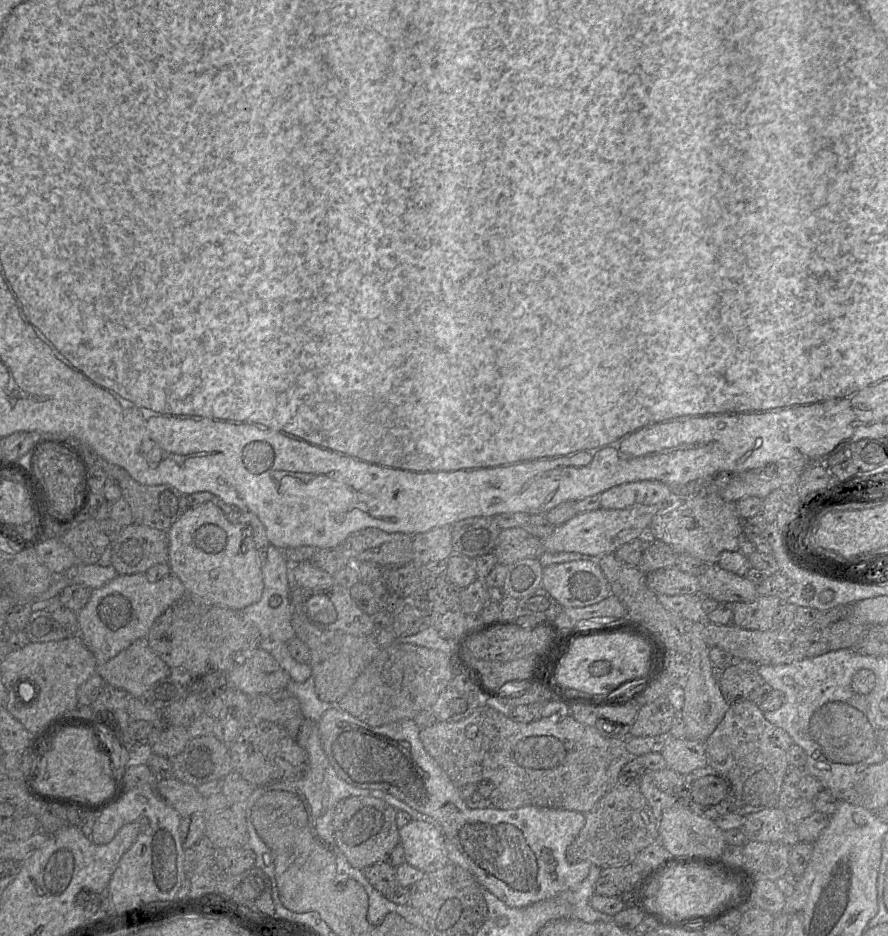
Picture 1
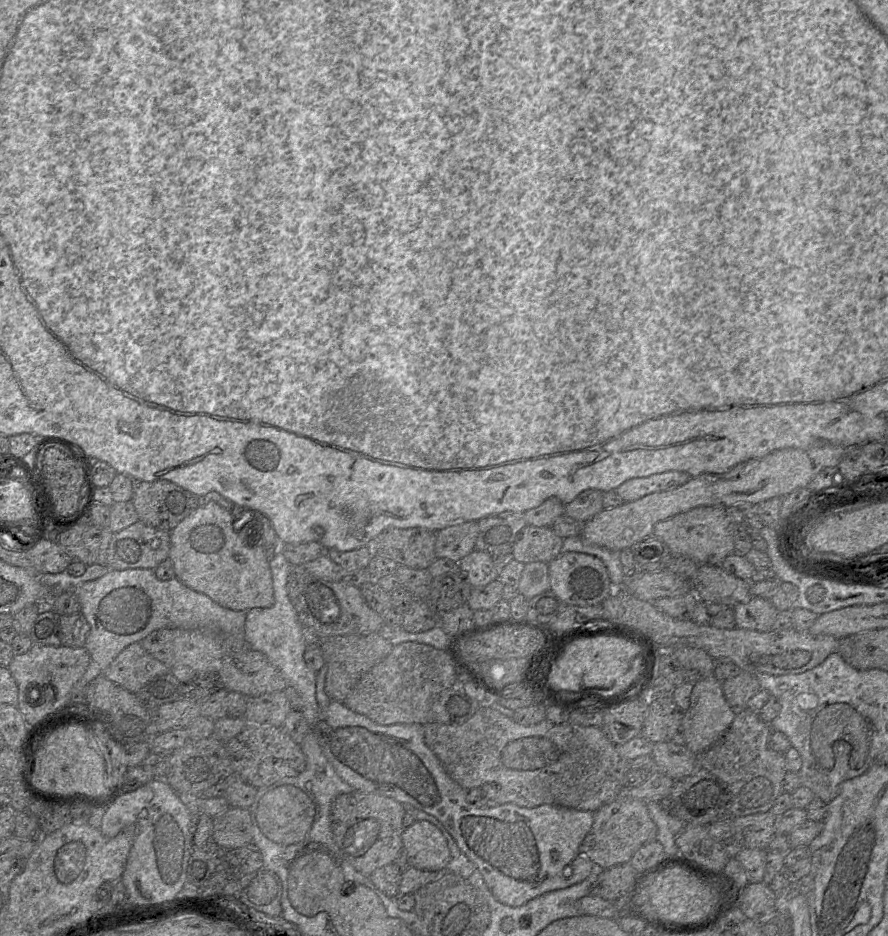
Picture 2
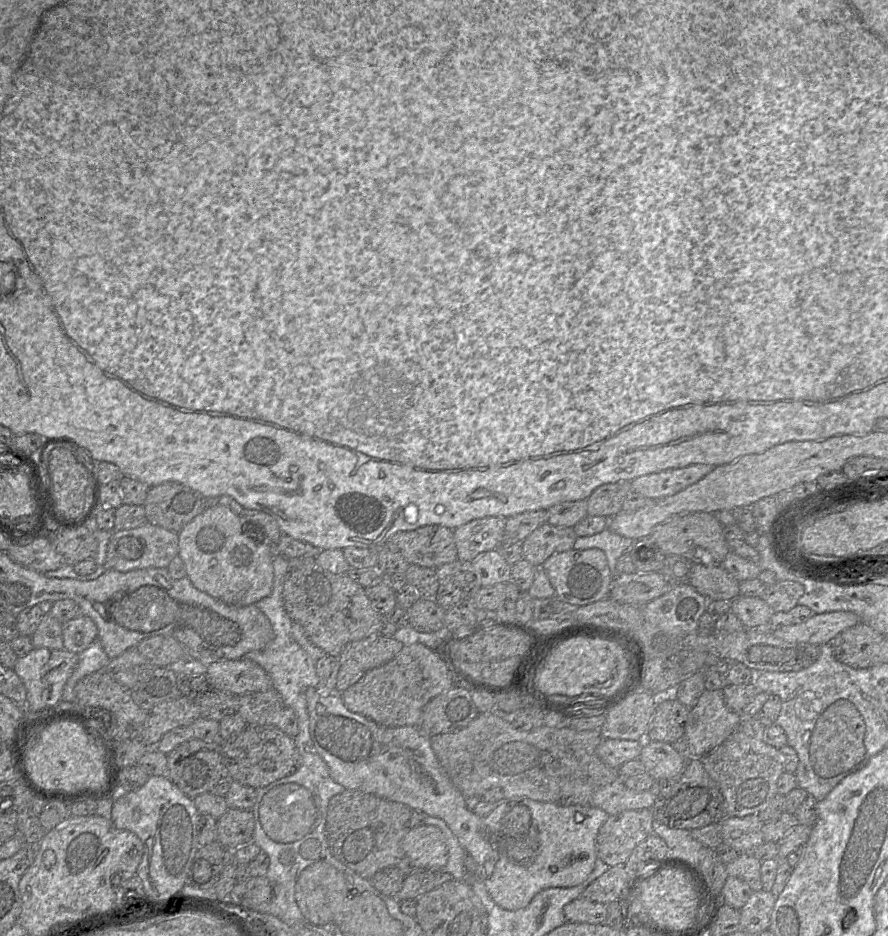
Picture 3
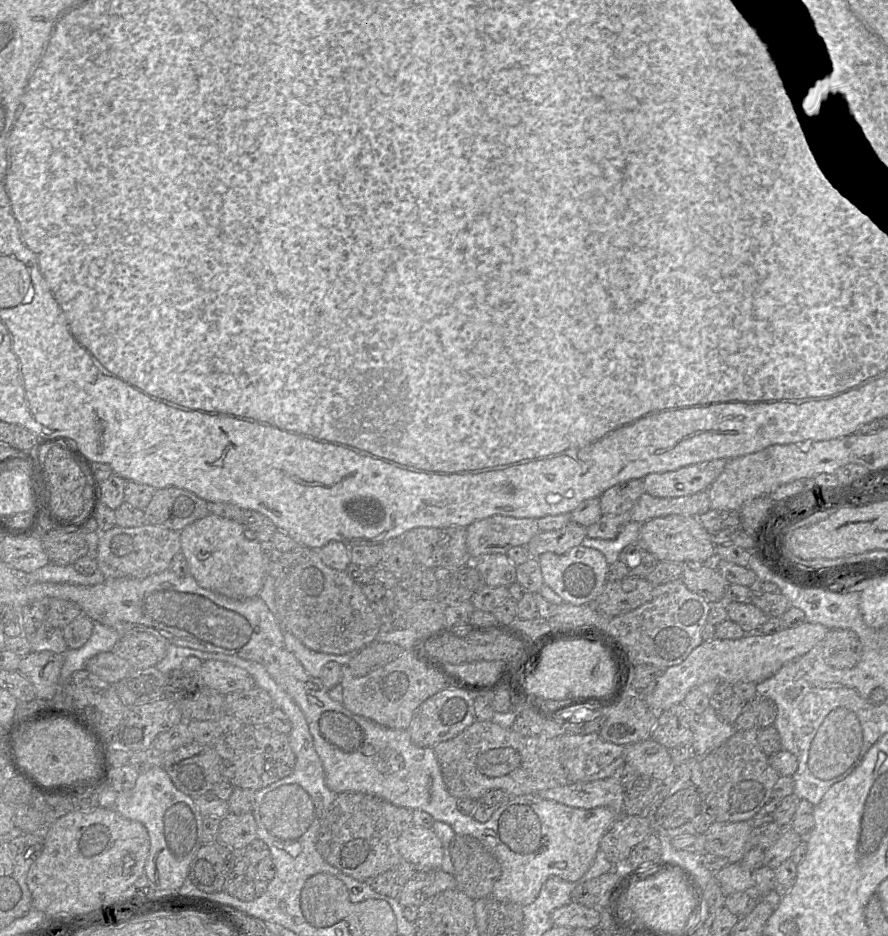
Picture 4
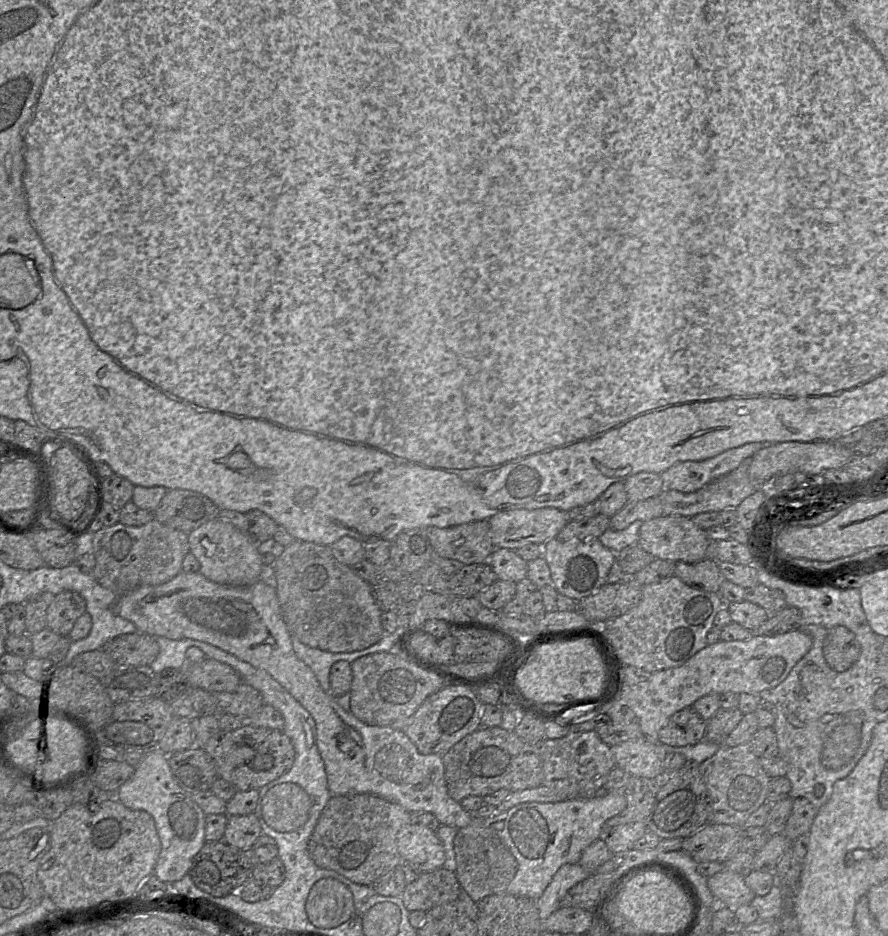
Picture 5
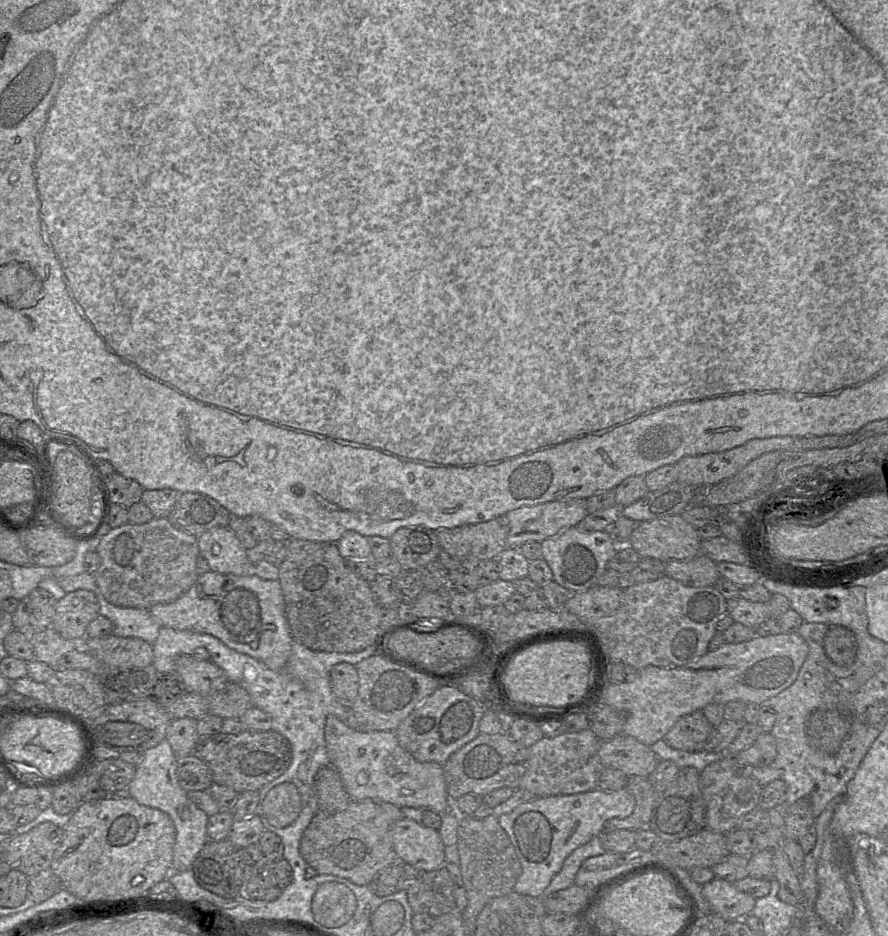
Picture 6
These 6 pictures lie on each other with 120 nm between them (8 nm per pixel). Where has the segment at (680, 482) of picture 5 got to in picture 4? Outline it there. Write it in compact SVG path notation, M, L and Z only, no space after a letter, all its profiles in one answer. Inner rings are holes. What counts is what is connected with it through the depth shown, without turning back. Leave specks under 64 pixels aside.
M713 459L677 470L650 473L643 478L645 493L654 497L681 497L706 490L730 459Z

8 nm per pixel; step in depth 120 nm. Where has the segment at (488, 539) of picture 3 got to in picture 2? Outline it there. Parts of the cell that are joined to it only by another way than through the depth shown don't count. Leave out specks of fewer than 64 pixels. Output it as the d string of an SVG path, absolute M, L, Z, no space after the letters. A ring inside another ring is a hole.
M477 521L459 522L436 532L435 556L459 562L475 549Z

